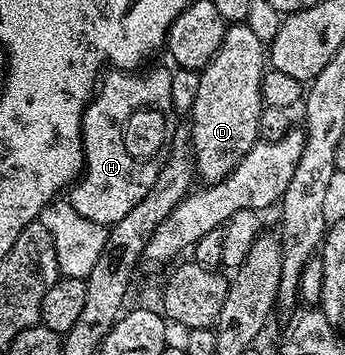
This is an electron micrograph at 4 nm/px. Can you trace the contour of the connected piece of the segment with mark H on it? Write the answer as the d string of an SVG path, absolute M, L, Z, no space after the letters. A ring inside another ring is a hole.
M153 67L139 71L107 70L101 76L94 98L86 106L82 118L84 166L68 198L82 217L88 217L88 221L96 221L107 229L120 221L128 209L144 201L152 185L156 185L156 177L160 177L166 154L170 152L170 140L176 126L176 112L172 105L172 77L167 68ZM124 91L150 91L148 95L152 97L146 97L144 101L162 105L158 105L158 111L146 113L144 119L134 127L122 131L126 119Z

